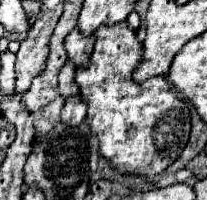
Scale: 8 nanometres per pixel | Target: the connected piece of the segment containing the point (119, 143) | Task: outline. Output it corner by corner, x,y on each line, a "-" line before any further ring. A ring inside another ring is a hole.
127,22
101,26
101,30
95,32
95,38
97,40
89,64
85,68
79,68
75,76
75,82
81,88
81,96
89,106
87,124
99,138
101,154
111,162
113,168
123,174
141,174
145,178
153,178
161,174
169,164
173,164
183,152
191,130
191,102
173,92
167,78
151,78
143,84
137,84
133,80
133,72
143,60
143,42
137,40
137,32
129,28

